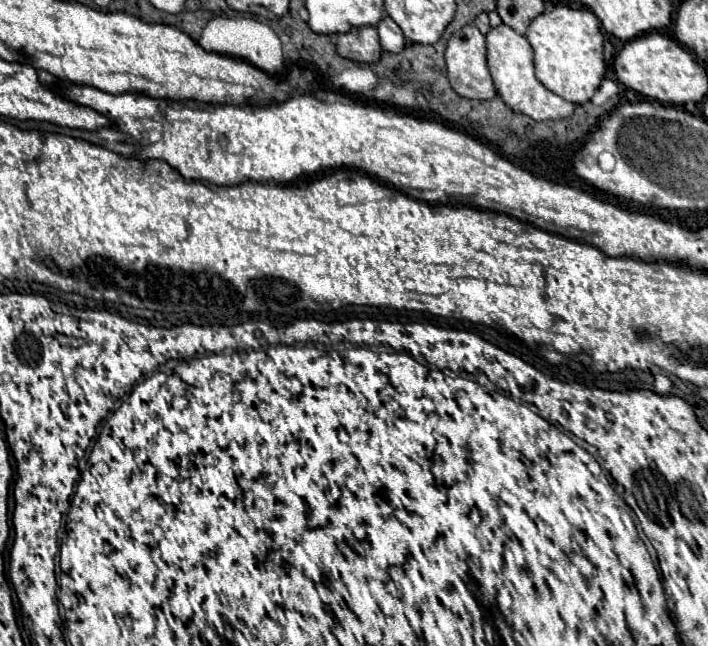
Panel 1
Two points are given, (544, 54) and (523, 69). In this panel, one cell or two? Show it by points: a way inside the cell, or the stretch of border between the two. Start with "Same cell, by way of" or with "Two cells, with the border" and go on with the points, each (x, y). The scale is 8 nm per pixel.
Two cells, with the border (525, 35), (527, 42), (529, 42), (534, 52), (534, 73), (537, 80), (547, 90), (551, 90), (557, 96), (561, 96), (567, 102), (572, 102)

